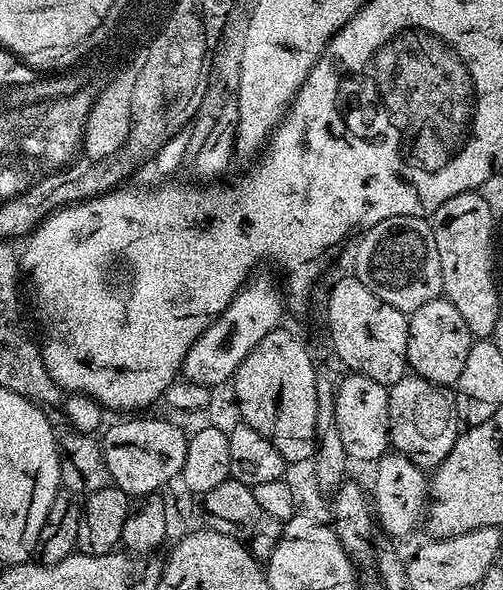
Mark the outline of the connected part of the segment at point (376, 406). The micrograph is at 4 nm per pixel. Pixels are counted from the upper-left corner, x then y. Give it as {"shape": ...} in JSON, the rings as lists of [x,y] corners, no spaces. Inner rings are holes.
{"shape":[[[347,373],[344,376],[343,380],[338,380],[335,389],[337,429],[341,433],[341,442],[345,445],[348,460],[374,464],[389,451],[388,388],[364,375]]]}

